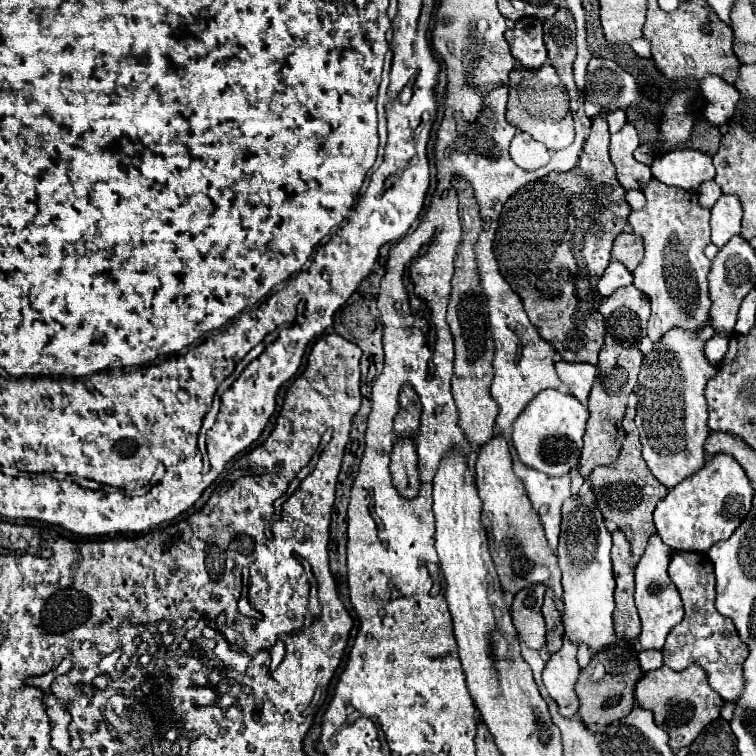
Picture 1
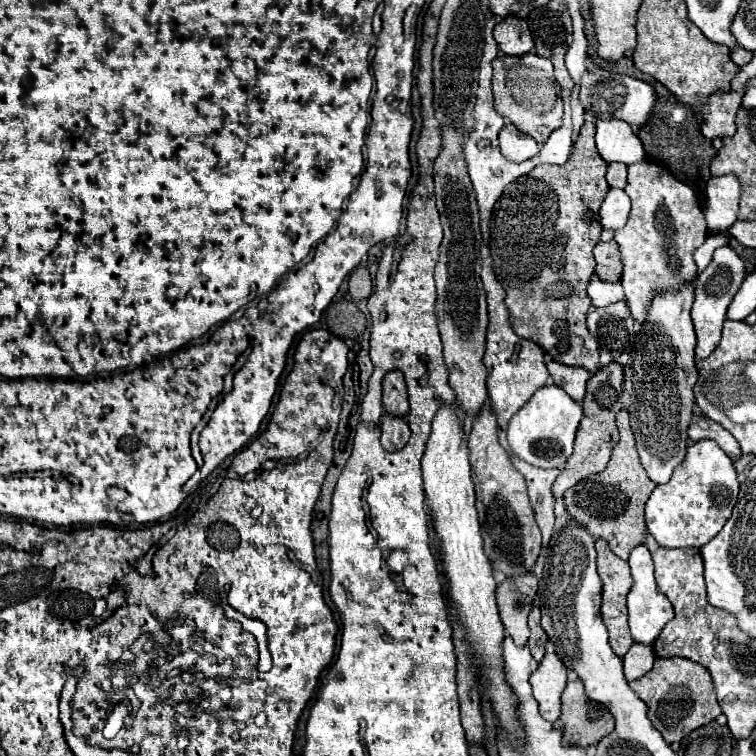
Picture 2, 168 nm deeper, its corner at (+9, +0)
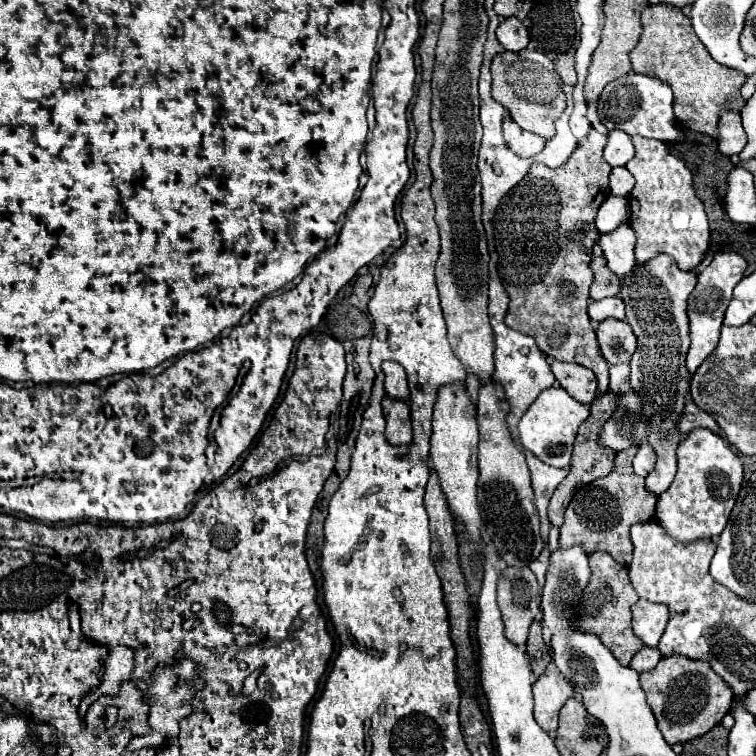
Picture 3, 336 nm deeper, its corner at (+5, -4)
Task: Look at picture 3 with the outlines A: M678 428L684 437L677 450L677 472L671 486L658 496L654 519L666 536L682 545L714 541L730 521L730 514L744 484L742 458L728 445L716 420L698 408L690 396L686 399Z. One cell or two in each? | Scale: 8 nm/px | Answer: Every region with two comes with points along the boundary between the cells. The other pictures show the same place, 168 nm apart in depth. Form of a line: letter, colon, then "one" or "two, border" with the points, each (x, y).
A: two, border (720, 434), (715, 434), (708, 428), (697, 428), (684, 437)

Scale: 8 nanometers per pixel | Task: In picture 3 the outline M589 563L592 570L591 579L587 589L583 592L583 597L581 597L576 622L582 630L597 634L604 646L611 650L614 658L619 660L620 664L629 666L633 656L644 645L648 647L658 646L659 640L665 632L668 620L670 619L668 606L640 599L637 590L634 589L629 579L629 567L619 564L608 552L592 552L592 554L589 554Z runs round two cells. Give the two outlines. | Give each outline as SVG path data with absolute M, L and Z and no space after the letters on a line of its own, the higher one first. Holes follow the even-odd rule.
M598 551L589 554L591 579L583 592L578 607L576 622L582 630L597 634L614 658L623 666L629 666L633 656L641 650L644 642L632 630L631 607L640 599L637 590L629 579L629 567L619 564L608 552Z
M639 599L631 607L632 630L645 646L656 647L665 632L670 614L666 604Z

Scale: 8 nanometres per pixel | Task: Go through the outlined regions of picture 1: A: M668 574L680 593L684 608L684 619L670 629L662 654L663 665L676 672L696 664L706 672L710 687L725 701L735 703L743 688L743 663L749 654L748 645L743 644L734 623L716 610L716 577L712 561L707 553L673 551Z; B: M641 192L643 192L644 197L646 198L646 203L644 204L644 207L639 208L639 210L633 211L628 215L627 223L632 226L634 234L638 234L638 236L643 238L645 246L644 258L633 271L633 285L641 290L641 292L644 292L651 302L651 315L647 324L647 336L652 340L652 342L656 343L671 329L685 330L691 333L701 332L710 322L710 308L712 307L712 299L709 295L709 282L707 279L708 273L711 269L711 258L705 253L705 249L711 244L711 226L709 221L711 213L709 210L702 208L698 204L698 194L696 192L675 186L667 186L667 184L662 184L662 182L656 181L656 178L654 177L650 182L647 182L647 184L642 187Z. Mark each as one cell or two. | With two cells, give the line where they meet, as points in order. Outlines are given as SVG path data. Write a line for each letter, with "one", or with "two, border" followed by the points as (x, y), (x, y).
A: one
B: one

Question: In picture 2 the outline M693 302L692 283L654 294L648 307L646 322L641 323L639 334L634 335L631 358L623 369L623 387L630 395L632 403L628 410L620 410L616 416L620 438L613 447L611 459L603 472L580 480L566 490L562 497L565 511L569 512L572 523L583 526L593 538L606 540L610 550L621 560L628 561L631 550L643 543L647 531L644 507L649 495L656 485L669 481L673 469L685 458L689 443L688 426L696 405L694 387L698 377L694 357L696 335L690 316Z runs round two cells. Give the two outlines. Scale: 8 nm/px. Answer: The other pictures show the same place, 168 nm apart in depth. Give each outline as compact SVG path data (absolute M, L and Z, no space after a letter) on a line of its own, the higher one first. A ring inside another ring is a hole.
M685 283L676 289L665 289L655 293L651 305L648 307L646 322L641 323L639 334L634 335L633 346L631 346L630 351L631 358L623 369L623 387L632 399L628 414L637 452L647 477L655 485L669 481L673 469L683 462L689 443L688 426L696 405L694 387L698 377L694 357L696 335L690 316L693 302L694 286L692 283Z
M622 409L616 416L616 425L620 438L613 447L611 459L603 472L584 478L565 491L562 497L565 511L569 512L571 521L574 524L583 526L593 538L606 540L607 544L621 560L628 561L633 548L643 543L647 527L645 524L644 507L656 485L647 477L643 465L641 465L639 453L636 448L636 441L631 430L630 416L628 410Z

